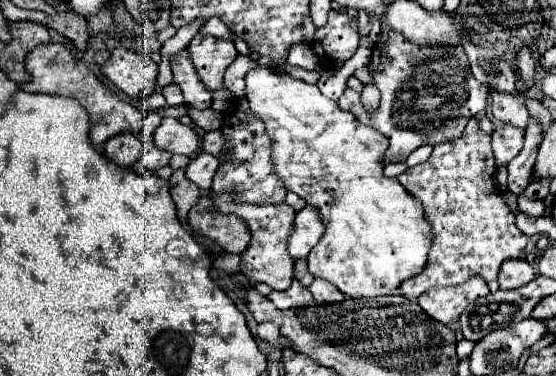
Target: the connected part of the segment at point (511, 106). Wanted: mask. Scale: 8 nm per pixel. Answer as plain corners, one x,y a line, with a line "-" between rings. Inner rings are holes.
493,93
493,103
491,103
491,113
497,121
505,123
505,125
515,125
521,131
527,129
527,121
529,121
529,113
525,109
523,99
513,97
513,95
505,95
505,93

